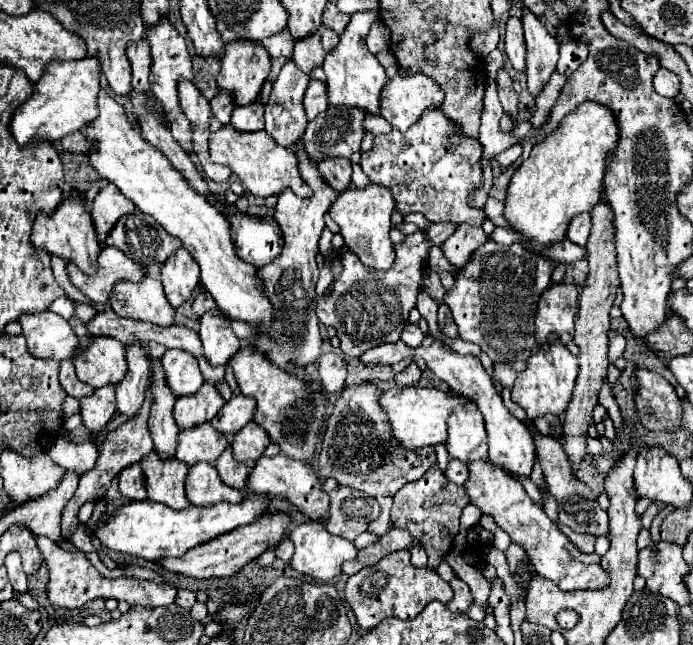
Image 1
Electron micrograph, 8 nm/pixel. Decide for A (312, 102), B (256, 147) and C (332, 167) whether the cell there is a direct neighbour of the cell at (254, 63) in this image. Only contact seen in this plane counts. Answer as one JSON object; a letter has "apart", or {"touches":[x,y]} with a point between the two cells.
{"A":"apart","B":"apart","C":"apart"}

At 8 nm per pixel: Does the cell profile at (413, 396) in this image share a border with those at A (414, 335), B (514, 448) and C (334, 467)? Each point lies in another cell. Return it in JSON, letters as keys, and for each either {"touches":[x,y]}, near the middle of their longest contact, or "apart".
{"A":"apart","B":{"touches":[462,395]},"C":{"touches":[391,430]}}

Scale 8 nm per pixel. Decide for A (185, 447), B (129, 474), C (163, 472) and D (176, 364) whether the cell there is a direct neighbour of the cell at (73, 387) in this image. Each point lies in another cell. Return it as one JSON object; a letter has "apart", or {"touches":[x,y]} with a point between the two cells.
{"A":"apart","B":"apart","C":"apart","D":"apart"}

